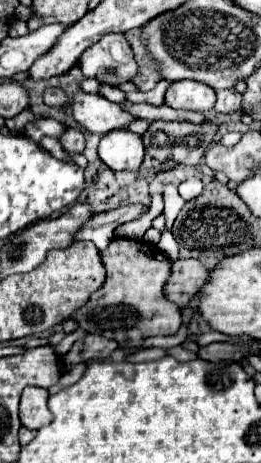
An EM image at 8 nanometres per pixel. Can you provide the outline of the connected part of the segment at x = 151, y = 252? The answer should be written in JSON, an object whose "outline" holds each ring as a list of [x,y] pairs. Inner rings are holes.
{"outline":[[[115,237],[105,251],[99,251],[107,269],[107,279],[89,301],[73,313],[79,329],[97,333],[117,341],[121,347],[135,347],[153,335],[175,335],[179,331],[181,315],[175,303],[165,299],[163,287],[171,273],[171,261],[161,251],[145,241]]]}

